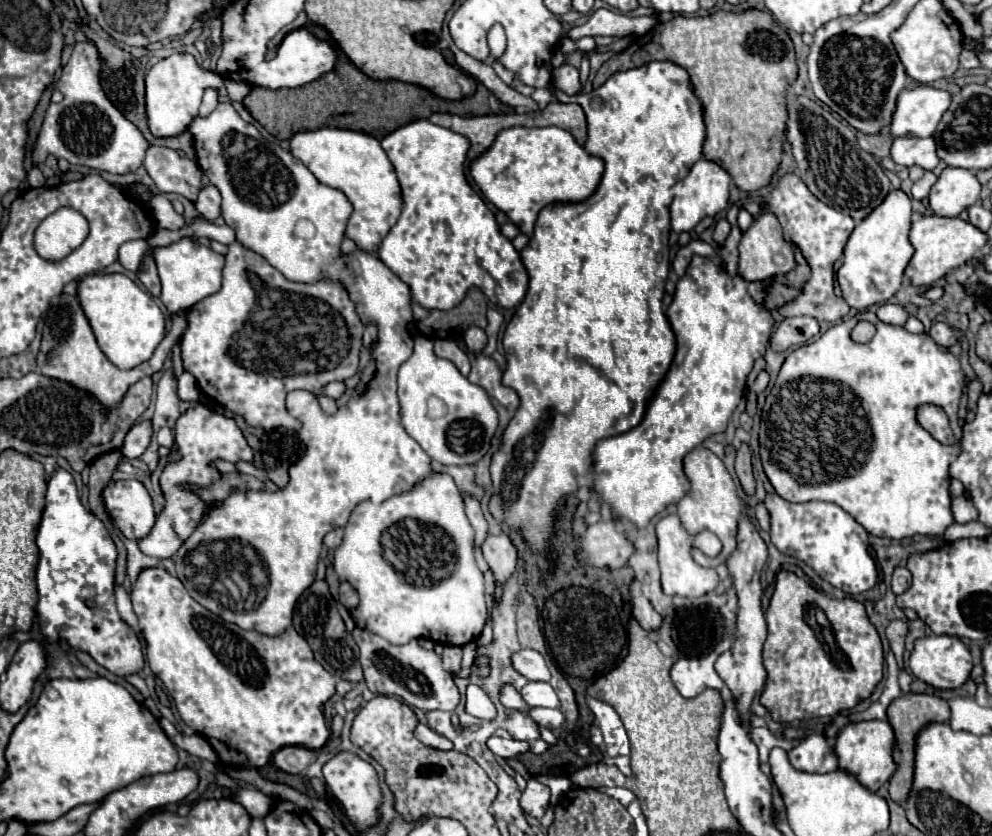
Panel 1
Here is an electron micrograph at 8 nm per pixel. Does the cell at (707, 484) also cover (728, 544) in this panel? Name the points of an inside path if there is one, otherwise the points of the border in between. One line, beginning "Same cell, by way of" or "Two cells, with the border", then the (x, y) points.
Same cell, by way of (708, 517)

